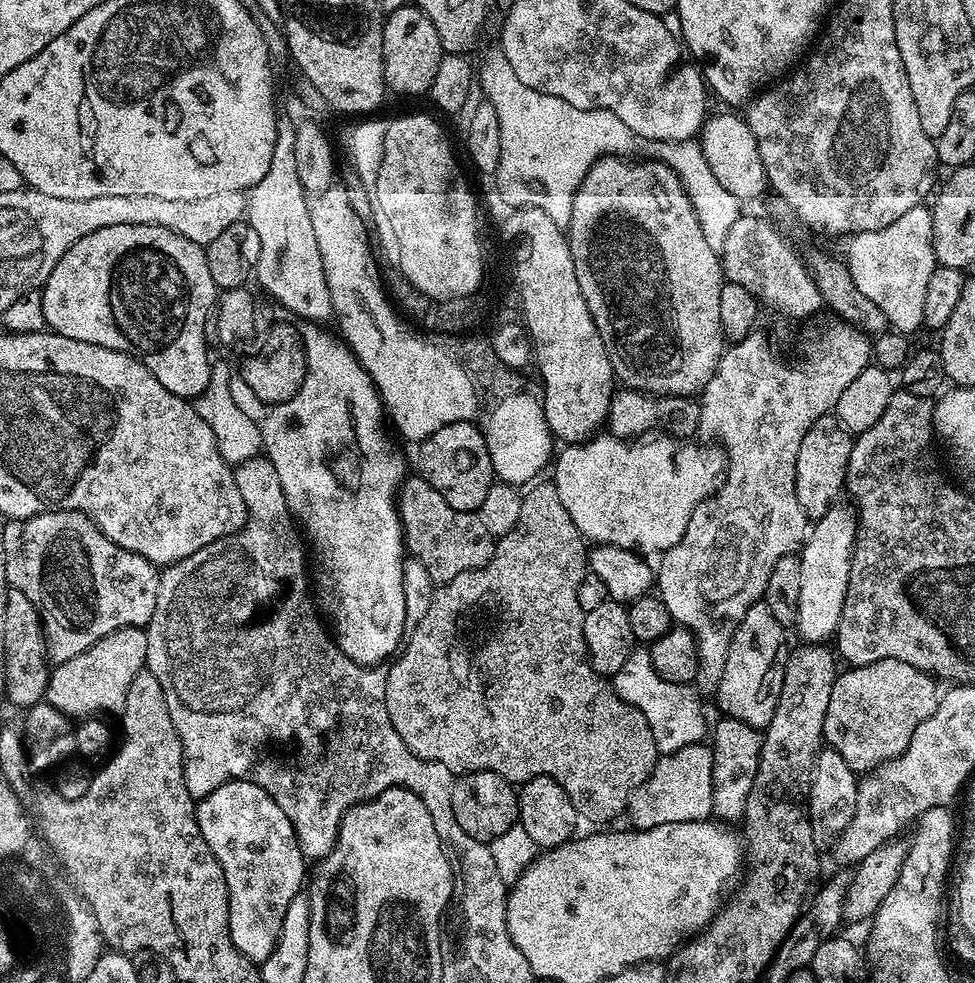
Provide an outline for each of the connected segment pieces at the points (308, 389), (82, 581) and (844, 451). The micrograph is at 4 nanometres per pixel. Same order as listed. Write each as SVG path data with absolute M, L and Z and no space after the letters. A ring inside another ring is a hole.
M303 318L287 319L270 325L265 330L264 336L257 335L251 341L251 344L253 343L252 357L245 362L244 369L241 372L233 370L230 374L230 394L234 394L234 402L238 402L242 414L249 416L254 422L254 426L258 426L263 451L266 453L266 459L274 466L274 470L278 470L278 482L282 482L282 490L286 494L288 508L298 521L299 527L305 533L308 531L312 535L312 548L316 551L317 564L316 580L314 576L314 592L318 600L318 595L320 595L320 600L324 603L325 613L323 612L323 615L325 617L328 615L332 619L333 629L331 628L331 631L334 633L336 644L344 651L344 655L352 659L355 664L380 666L401 647L406 636L406 598L404 597L406 549L404 547L404 528L400 524L400 509L398 507L398 493L401 484L406 479L404 460L398 453L388 452L388 444L384 441L384 432L380 429L382 397L376 385L373 384L371 376L361 366L360 361L339 339L336 341L334 337L327 336L320 329L323 327L319 323L309 322ZM352 412L354 415L360 416L360 429L357 432L356 424L352 421Z
M37 512L24 520L9 519L5 524L8 525L2 528L2 535L6 538L6 578L40 611L46 655L53 665L82 654L82 650L114 630L144 626L152 619L160 585L157 565L106 538L91 516L82 512Z
M835 414L818 418L818 422L814 422L810 430L806 430L802 446L798 446L796 493L798 506L802 506L809 521L821 520L837 503L836 495L845 491L853 443L853 433L849 432L846 426L842 426L842 422Z

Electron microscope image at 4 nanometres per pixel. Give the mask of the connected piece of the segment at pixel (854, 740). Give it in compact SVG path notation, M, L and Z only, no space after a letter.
M876 660L844 671L837 675L830 690L823 739L827 747L842 754L853 772L868 774L874 766L901 756L910 746L914 730L938 710L942 692L936 689L937 681L931 675L902 661Z

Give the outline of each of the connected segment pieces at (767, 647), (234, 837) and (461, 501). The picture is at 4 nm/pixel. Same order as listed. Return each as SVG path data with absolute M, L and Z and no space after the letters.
M761 602L746 610L743 620L736 625L736 633L726 654L726 670L722 682L716 687L714 700L720 703L721 713L763 730L774 718L774 710L782 694L784 666L790 655L784 649L785 625L779 624L770 614L767 604Z
M228 780L215 788L209 796L203 797L196 804L196 821L202 838L208 843L208 849L216 855L224 871L228 887L230 938L241 956L253 962L263 962L270 958L278 942L282 922L286 918L286 906L290 906L295 896L301 895L302 885L306 880L306 857L300 851L294 826L271 792L258 786L253 780Z
M471 420L454 422L450 426L442 426L442 430L434 430L430 438L419 441L418 448L420 477L430 482L430 486L434 486L434 490L438 490L438 494L442 494L442 498L454 506L454 510L479 510L494 482L490 452L481 429Z

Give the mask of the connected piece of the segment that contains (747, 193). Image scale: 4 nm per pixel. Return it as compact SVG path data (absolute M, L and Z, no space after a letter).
M709 115L698 133L698 143L718 182L730 195L735 196L737 201L756 200L763 194L764 188L766 192L760 146L752 131L748 129L747 119Z

